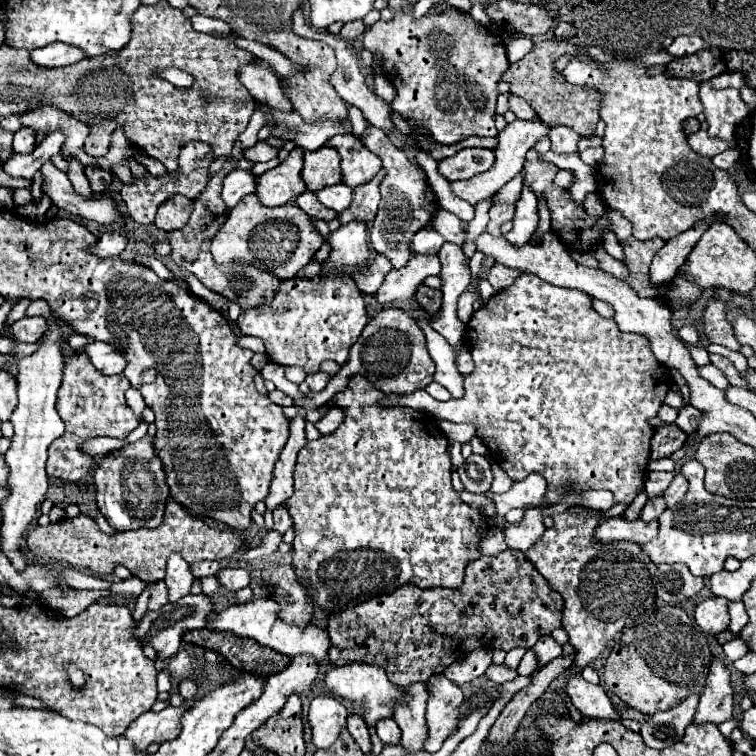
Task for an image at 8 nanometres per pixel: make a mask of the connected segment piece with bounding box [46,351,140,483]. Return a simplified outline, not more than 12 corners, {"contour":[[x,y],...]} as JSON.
{"contour":[[76,351],[64,359],[58,415],[66,433],[46,471],[82,481],[96,461],[92,437],[126,439],[140,419],[128,379],[100,375]]}

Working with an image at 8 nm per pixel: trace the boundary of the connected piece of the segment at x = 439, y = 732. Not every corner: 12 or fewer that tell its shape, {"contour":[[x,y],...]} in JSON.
{"contour":[[444,675],[428,679],[426,753],[458,729],[462,689]]}

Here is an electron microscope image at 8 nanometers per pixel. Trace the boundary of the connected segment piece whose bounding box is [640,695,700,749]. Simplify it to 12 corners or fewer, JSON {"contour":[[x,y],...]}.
{"contour":[[700,697],[652,715],[640,729],[644,743],[666,749],[684,737]]}

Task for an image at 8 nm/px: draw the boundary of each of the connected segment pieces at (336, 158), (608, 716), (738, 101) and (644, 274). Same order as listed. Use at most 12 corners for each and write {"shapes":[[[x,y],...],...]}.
{"shapes":[[[332,147],[304,155],[308,191],[342,183],[340,155]],[[582,675],[564,691],[576,709],[602,721],[618,721],[606,691]],[[700,83],[708,133],[736,147],[750,113],[738,89]],[[662,239],[624,241],[628,285],[664,301],[668,285],[652,287],[650,263]]]}

